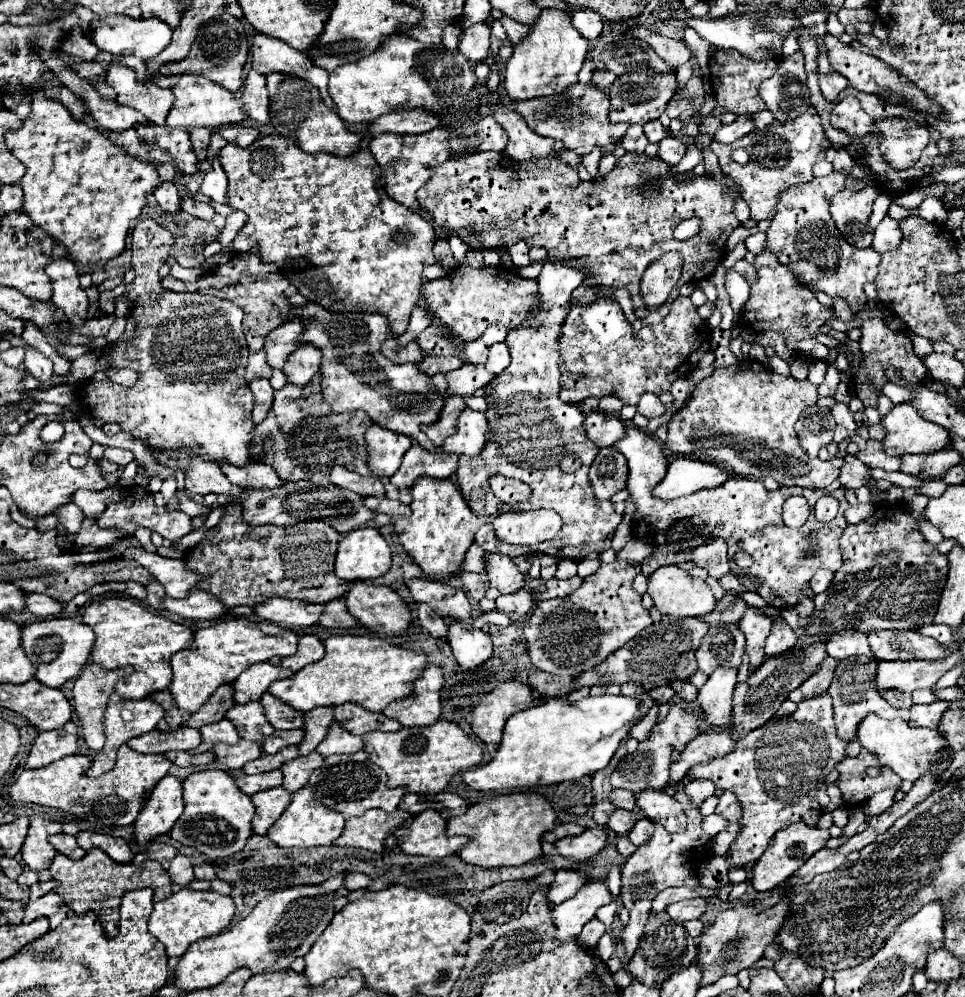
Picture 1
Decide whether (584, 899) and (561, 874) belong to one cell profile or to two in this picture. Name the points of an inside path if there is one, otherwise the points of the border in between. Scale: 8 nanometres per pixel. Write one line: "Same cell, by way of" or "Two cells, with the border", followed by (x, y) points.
Two cells, with the border (553, 906), (563, 903), (564, 901), (566, 901), (566, 899), (571, 899), (589, 880)

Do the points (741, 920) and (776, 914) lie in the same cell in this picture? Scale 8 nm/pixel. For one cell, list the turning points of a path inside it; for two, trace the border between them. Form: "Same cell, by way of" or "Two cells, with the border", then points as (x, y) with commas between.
Same cell, by way of (766, 924)

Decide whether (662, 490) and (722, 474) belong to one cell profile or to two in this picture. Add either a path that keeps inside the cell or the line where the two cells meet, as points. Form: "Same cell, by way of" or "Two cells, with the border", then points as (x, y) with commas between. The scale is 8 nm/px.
Same cell, by way of (692, 478)

